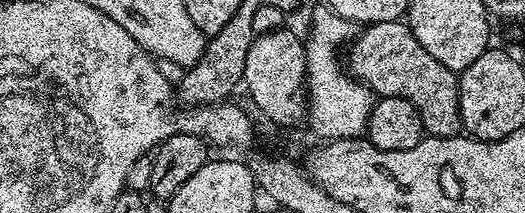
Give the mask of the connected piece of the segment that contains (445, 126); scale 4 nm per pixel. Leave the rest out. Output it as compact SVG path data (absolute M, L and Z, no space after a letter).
M402 21L371 23L366 31L349 44L352 74L359 83L369 87L375 96L387 99L400 97L412 101L420 113L423 132L427 136L452 137L463 130L462 114L458 108L459 76L450 71L410 31Z

